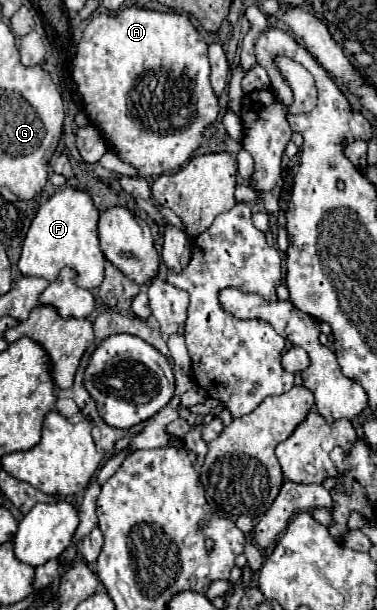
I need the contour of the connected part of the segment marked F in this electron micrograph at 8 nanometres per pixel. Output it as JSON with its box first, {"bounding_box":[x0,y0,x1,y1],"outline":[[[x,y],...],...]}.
{"bounding_box":[17,187,105,291],"outline":[[[71,187],[57,189],[57,193],[49,197],[49,201],[41,203],[35,219],[31,221],[31,227],[23,241],[21,259],[17,263],[19,273],[23,277],[41,277],[53,283],[59,271],[63,267],[69,267],[75,271],[73,283],[77,283],[77,287],[85,287],[87,291],[97,289],[103,281],[105,271],[105,255],[97,239],[97,219],[99,211],[85,191],[75,191]]]}

